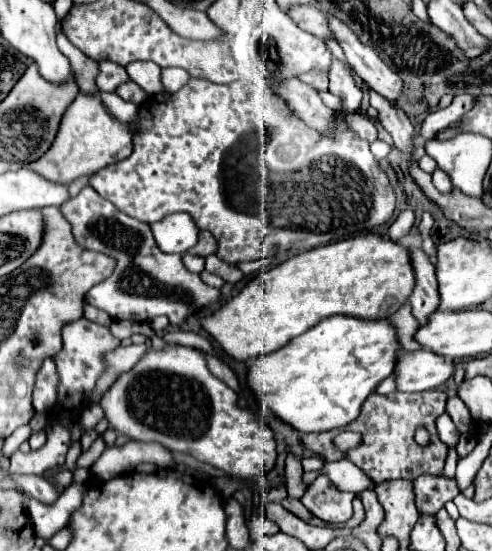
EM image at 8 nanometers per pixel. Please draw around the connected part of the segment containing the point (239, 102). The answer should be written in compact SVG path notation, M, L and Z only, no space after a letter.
M339 60L331 62L329 92L343 100L343 108L335 112L335 136L323 140L317 130L309 128L271 90L267 96L261 96L243 82L223 86L205 78L191 78L181 90L163 90L139 106L135 122L127 122L133 138L131 156L99 170L89 178L89 184L121 212L147 224L157 222L165 214L185 210L197 228L213 234L217 240L215 254L229 264L271 258L285 250L303 252L351 238L359 230L373 230L393 216L395 192L385 170L369 152L369 144L343 120L345 114L359 110L363 92Z

